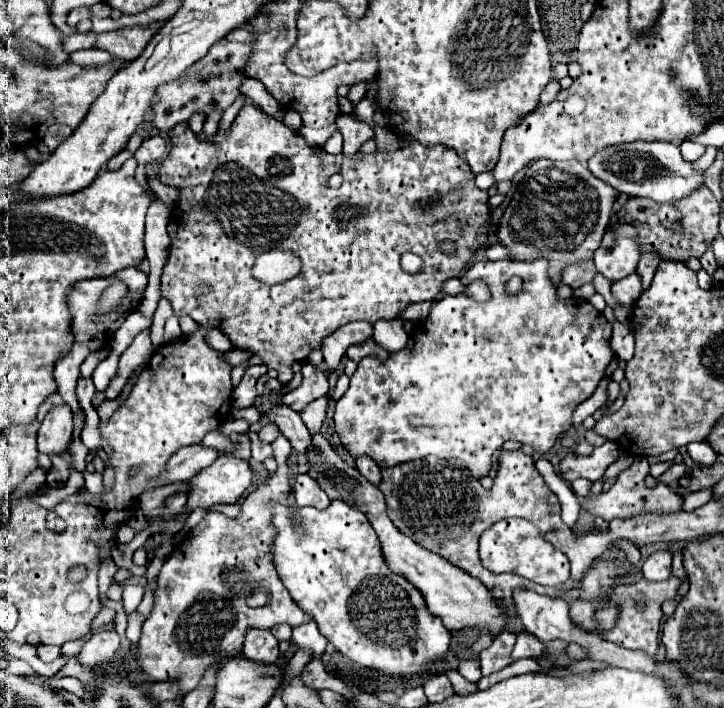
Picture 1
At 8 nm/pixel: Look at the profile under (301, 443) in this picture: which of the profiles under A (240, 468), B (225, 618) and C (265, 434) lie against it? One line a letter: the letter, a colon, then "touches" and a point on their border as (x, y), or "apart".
A: apart
B: touches (286, 439)
C: touches (275, 424)

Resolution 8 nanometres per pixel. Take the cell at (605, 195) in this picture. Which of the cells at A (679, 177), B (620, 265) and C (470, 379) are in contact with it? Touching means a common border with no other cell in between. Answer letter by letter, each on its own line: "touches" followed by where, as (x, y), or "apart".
A: touches (602, 180)
B: touches (604, 234)
C: touches (534, 260)

